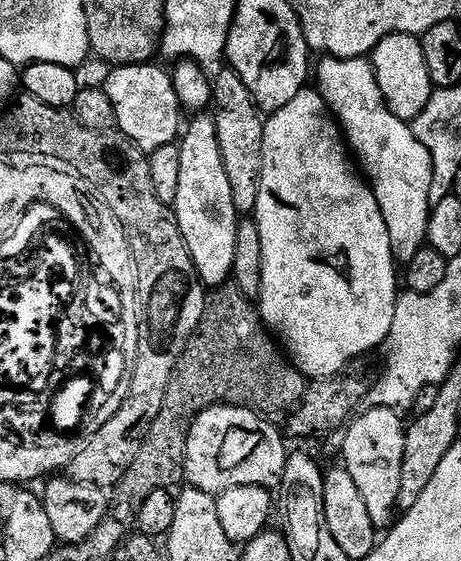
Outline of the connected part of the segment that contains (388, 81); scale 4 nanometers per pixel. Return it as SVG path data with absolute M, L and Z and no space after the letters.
M391 34L372 49L370 61L378 80L378 88L382 88L386 108L390 108L398 120L409 124L415 122L418 116L422 116L426 104L430 104L434 89L430 68L426 68L423 41L414 34Z

